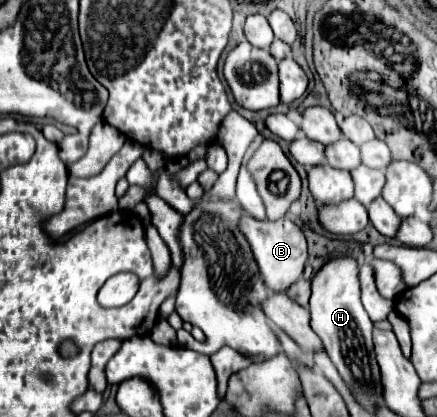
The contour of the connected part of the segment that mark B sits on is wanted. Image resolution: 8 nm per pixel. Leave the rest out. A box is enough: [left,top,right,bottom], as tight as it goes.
[238,212,308,290]

